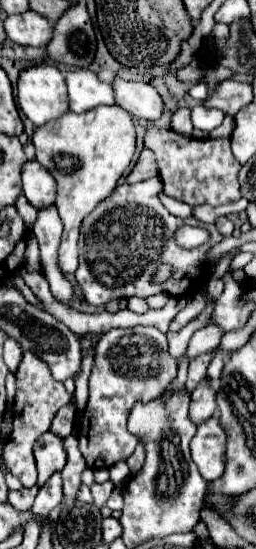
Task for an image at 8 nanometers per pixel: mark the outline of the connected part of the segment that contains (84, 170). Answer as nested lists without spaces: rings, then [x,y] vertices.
[[[98,106],[90,112],[66,112],[58,120],[40,126],[32,136],[36,160],[54,176],[56,208],[63,223],[60,268],[72,276],[78,268],[78,236],[82,220],[118,186],[136,152],[136,128],[130,114],[114,106]]]

